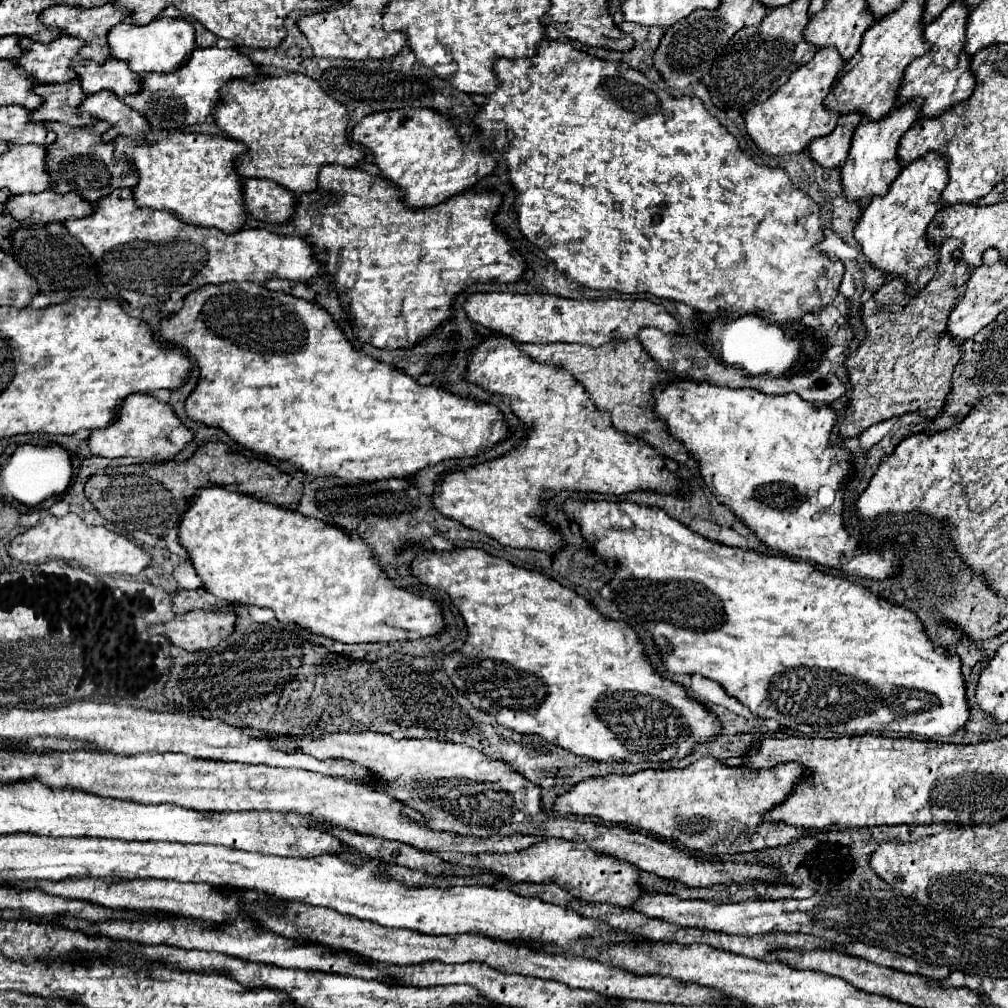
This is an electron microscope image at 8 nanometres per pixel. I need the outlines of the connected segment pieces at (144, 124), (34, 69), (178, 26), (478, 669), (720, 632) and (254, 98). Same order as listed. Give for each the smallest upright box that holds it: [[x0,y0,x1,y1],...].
[[80,92,150,142],[16,34,86,84],[108,18,196,74],[412,548,720,764],[564,502,970,738],[214,74,366,194]]

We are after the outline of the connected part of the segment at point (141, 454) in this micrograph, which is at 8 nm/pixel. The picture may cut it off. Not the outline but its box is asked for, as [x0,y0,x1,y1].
[88,394,194,460]

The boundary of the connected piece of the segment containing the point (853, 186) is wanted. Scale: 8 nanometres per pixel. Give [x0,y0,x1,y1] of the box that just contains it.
[842,98,922,202]

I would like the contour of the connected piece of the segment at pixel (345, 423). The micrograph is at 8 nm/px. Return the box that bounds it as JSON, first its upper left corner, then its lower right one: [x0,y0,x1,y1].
[160,282,510,482]

